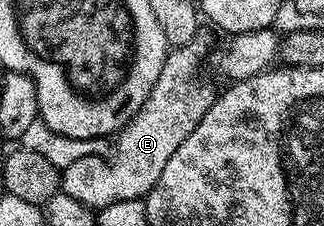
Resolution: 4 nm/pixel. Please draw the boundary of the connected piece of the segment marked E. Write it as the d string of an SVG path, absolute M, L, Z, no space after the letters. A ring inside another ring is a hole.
M196 37L193 42L184 47L174 48L168 54L165 65L161 69L161 77L157 77L157 85L153 85L145 105L141 105L141 109L124 125L123 130L118 132L114 140L116 143L113 143L115 156L112 157L111 163L106 163L103 155L90 155L81 157L81 161L73 161L73 165L62 168L61 191L90 209L102 209L117 201L146 197L153 189L153 185L157 185L157 177L161 177L161 172L165 169L165 161L169 161L169 157L177 153L181 141L185 141L185 137L189 137L189 133L197 129L201 117L205 117L205 113L209 113L209 109L215 104L216 88L211 88L199 76L199 66L202 65L206 55L207 43L203 37Z

